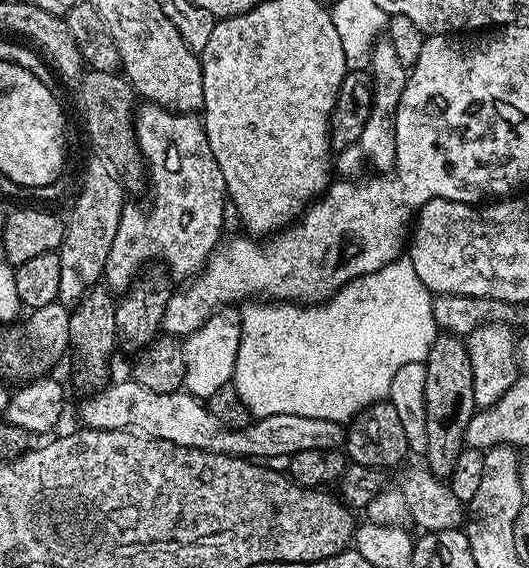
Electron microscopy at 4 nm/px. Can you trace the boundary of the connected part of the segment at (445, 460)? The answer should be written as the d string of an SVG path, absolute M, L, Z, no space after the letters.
M441 333L436 343L430 348L426 359L426 430L428 440L428 453L426 455L427 469L440 480L452 477L454 466L458 456L464 449L464 433L470 424L470 420L478 413L478 407L474 400L474 380L470 368L467 345L456 339L453 333Z

